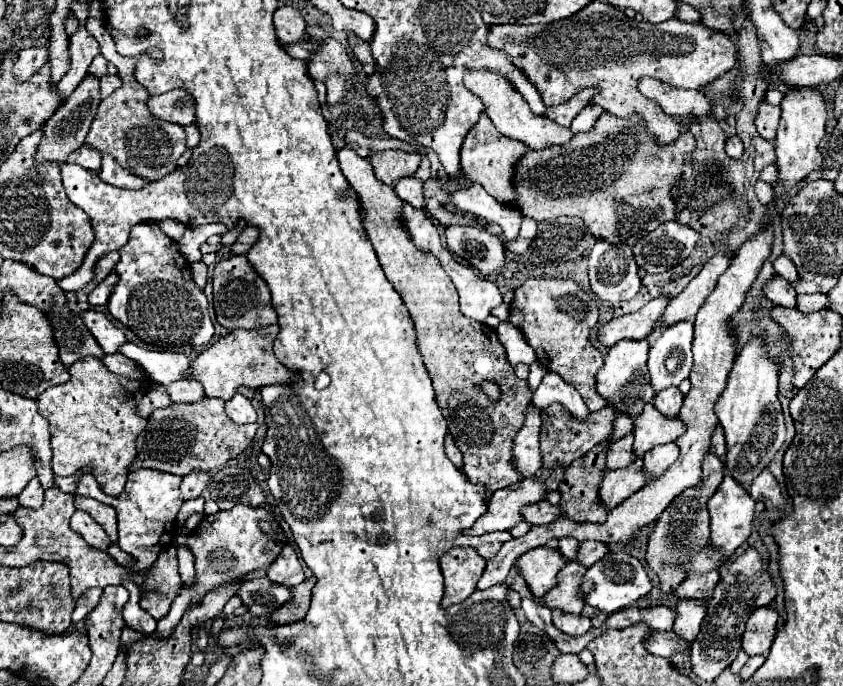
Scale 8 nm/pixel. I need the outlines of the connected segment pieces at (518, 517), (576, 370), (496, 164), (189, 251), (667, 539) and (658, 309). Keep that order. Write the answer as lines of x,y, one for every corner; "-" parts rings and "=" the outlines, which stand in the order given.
534,476
520,480
520,484
514,484
512,488
496,490
492,494
488,512
482,518
478,518
478,522
472,528
468,528
466,534
482,536
488,532
514,528
518,522
524,520
520,508
542,500
544,494
546,494
546,482
=
526,280
520,288
516,288
508,320
522,328
524,338
534,348
540,364
546,370
558,372
564,382
572,384
582,394
590,412
608,406
608,400
596,392
596,372
602,368
604,356
590,342
590,334
598,324
598,302
590,294
586,294
574,280
=
486,114
480,116
478,124
468,132
462,150
460,150
460,164
464,168
464,174
470,182
482,184
484,190
494,196
496,200
502,200
502,204
512,204
516,200
516,192
512,188
512,168
520,156
524,156
528,148
520,144
518,140
506,138
500,132
496,132
492,120
488,120
=
222,222
216,224
204,224
204,226
188,226
186,234
182,236
180,244
180,252
184,252
188,262
198,262
202,258
200,254
200,246
212,236
212,234
220,234
220,232
228,232
228,226
=
706,454
702,460
702,480
700,484
686,488
680,496
676,496
670,506
662,512
662,516
656,520
656,526
650,534
648,540
648,550
646,550
646,562
648,566
658,574
660,578
660,588
664,592
674,592
678,584
686,578
684,568
678,564
682,556
688,552
700,552
708,542
710,542
710,512
708,512
708,500
720,486
724,478
724,462
714,456
=
662,294
632,314
612,318
598,332
600,342
606,346
614,346
618,340
624,340
624,338
632,338
632,340
646,338
660,324
668,302
670,302
670,298
666,294

